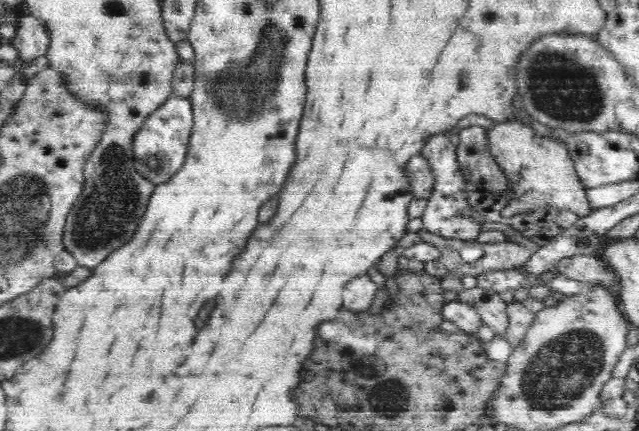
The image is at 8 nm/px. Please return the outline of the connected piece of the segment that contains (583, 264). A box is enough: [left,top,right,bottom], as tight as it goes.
[555,255,618,288]

